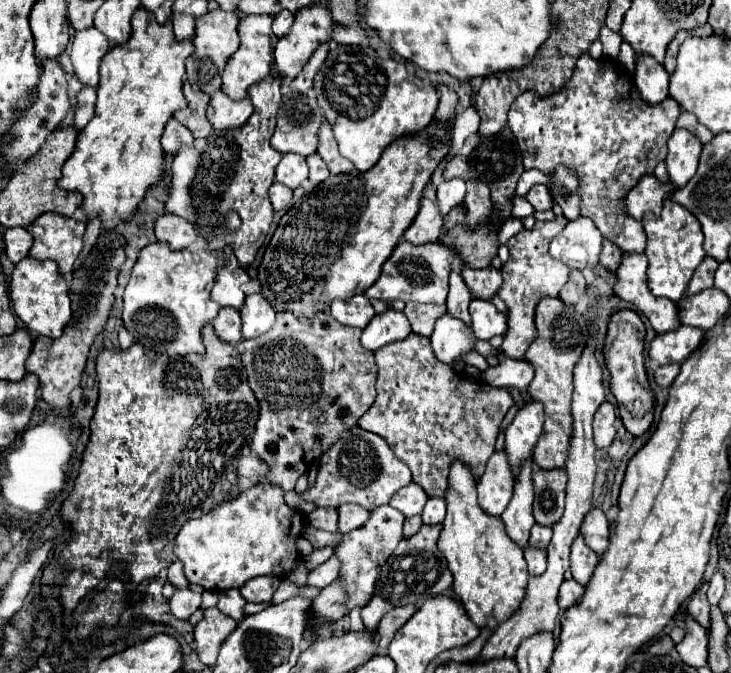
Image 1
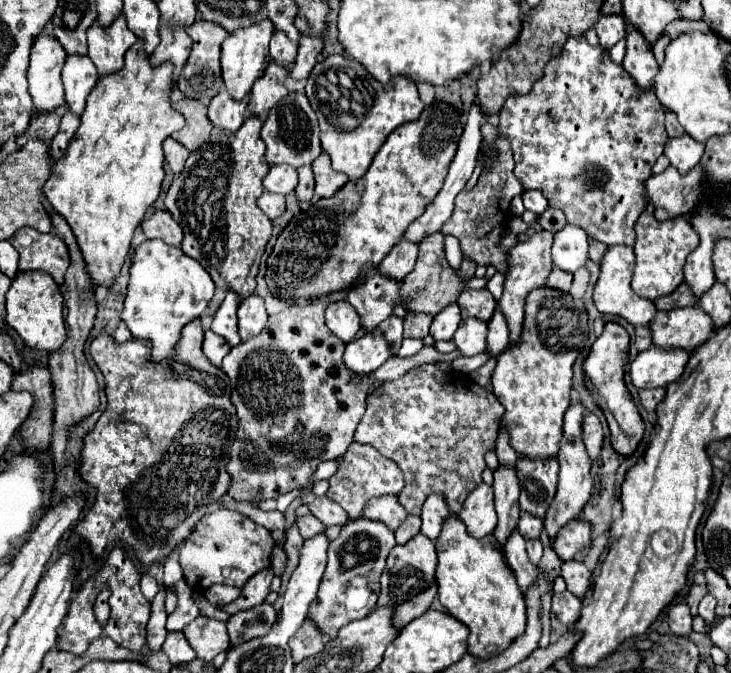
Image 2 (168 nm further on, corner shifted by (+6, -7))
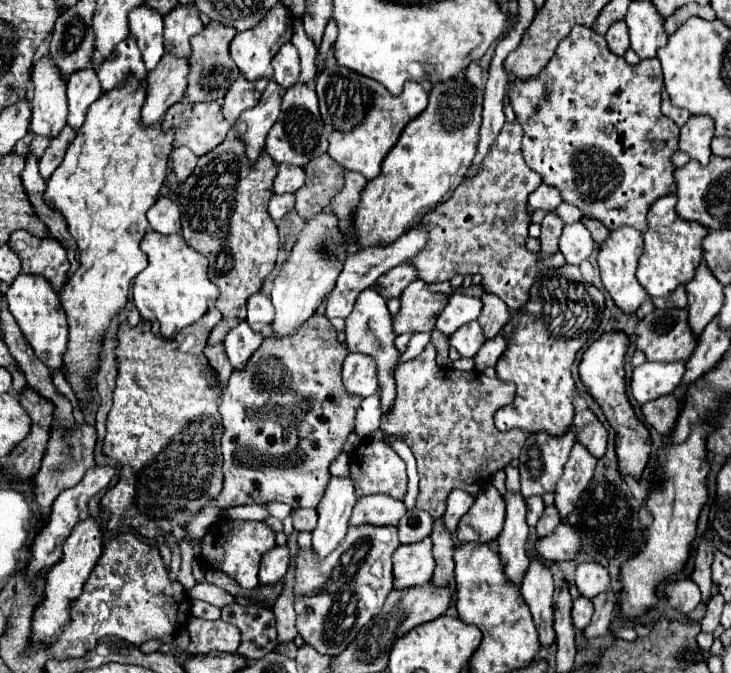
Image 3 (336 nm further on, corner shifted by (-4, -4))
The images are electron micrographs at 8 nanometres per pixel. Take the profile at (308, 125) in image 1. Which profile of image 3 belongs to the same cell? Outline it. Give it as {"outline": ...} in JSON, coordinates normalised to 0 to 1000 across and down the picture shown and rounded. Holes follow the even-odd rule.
{"outline":[[[404,123],[401,129],[390,132],[382,177],[371,189],[363,210],[363,227],[376,242],[395,242],[395,245],[417,248],[425,236],[442,230],[447,224],[447,215],[450,212],[442,204],[442,177],[436,171],[431,132],[425,126],[412,126],[412,123]]]}

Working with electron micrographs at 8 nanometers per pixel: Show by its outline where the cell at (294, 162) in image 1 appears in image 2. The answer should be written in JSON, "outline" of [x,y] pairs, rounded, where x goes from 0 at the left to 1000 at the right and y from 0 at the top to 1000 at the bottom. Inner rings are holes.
{"outline":[[[395,244],[371,247],[368,259],[360,264],[360,276],[363,276],[365,285],[393,291],[406,276],[406,253],[401,247],[395,247]]]}

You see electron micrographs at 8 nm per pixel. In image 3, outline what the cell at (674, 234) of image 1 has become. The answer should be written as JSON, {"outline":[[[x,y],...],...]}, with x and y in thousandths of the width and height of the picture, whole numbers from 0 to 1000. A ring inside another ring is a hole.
{"outline":[[[912,290],[899,296],[885,316],[885,343],[880,346],[882,367],[871,394],[871,415],[891,441],[912,441],[929,423],[937,423],[948,415],[953,394],[962,385],[959,358],[967,349],[967,340],[951,328],[934,328],[923,316],[926,293]]]}

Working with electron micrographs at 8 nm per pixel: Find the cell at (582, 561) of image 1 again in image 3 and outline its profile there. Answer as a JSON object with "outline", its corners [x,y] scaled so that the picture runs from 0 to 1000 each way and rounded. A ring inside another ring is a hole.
{"outline":[[[795,837],[787,848],[787,869],[792,881],[811,890],[822,878],[833,878],[833,848],[819,837]]]}

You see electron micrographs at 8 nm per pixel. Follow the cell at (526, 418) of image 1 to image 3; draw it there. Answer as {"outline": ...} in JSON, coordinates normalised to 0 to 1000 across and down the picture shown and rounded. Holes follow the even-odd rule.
{"outline":[[[691,733],[688,741],[694,747],[694,771],[685,795],[680,798],[683,828],[688,834],[691,857],[710,872],[724,840],[724,828],[718,822],[718,807],[724,798],[724,783],[718,774],[721,753],[713,733]]]}

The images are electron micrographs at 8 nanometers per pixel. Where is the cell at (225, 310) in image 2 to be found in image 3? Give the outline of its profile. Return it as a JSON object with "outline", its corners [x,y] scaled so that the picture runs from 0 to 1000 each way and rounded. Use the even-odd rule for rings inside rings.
{"outline":[[[335,477],[313,492],[305,513],[308,513],[308,525],[319,551],[335,548],[341,532],[354,517],[358,507],[360,499],[346,492]]]}

